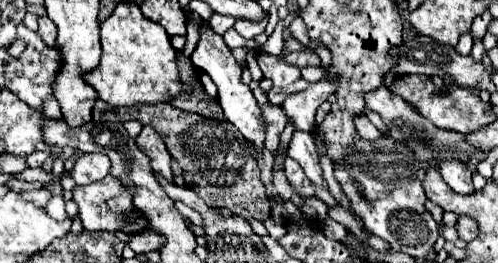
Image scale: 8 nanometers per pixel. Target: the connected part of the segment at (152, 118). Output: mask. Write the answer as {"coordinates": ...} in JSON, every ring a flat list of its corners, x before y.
{"coordinates":[[98,99,94,109,100,109,100,111,108,109,106,121,136,119,144,125,152,125,168,145,170,155,178,161,186,187,198,193,210,207,216,207,216,209,226,207,234,215,244,219,258,219,258,221,270,219,270,197,266,195,266,189,260,181,260,167,256,159,250,155,246,139,234,125,226,121,220,121,214,125,206,125,202,121,198,123,196,113,186,113,182,109,172,107,170,103,134,105,134,107,128,107,130,113,122,113,122,111,112,113,110,105]]}

